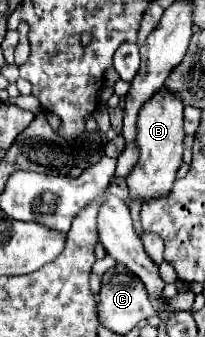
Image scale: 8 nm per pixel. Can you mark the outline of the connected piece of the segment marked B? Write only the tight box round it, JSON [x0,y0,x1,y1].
[126,88,182,202]

